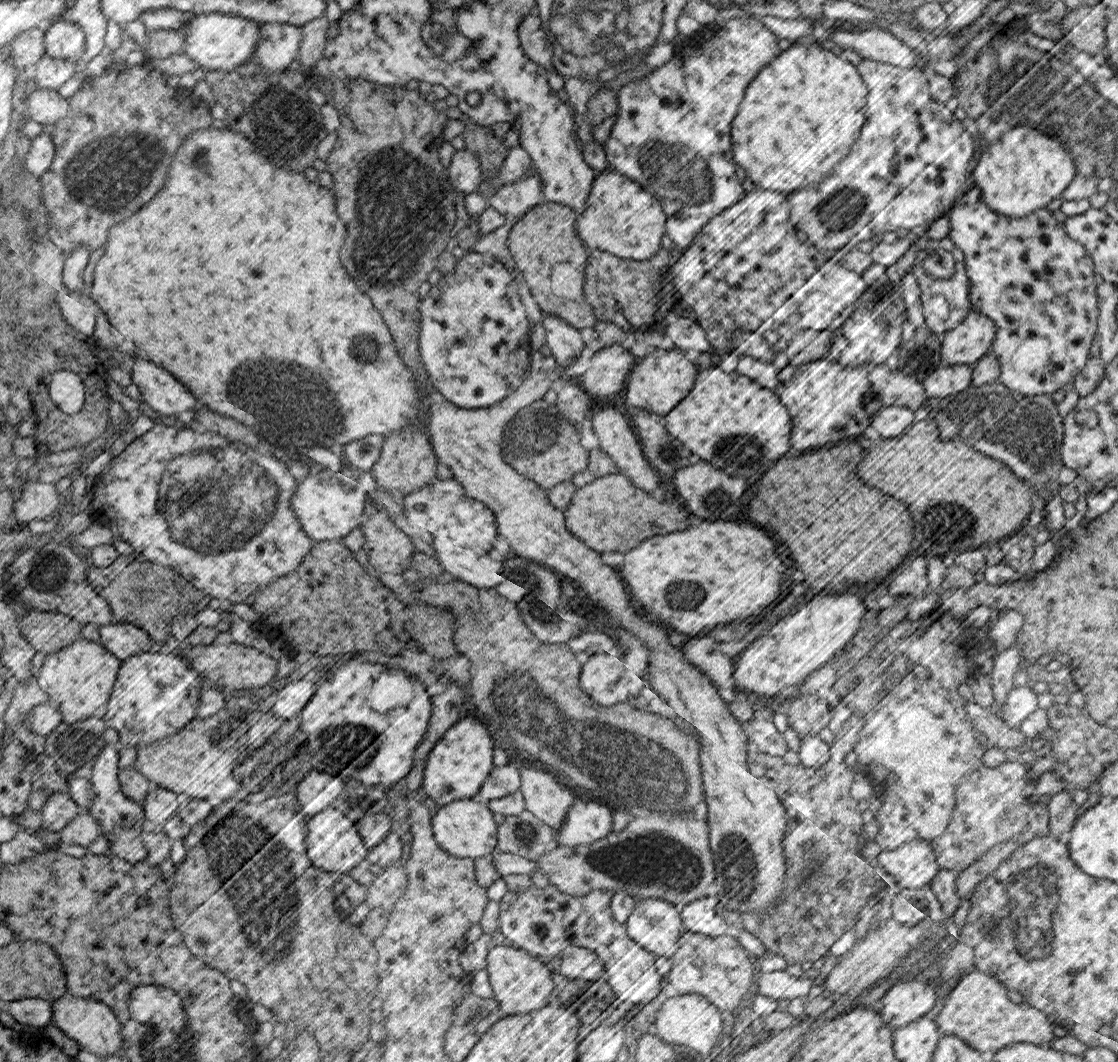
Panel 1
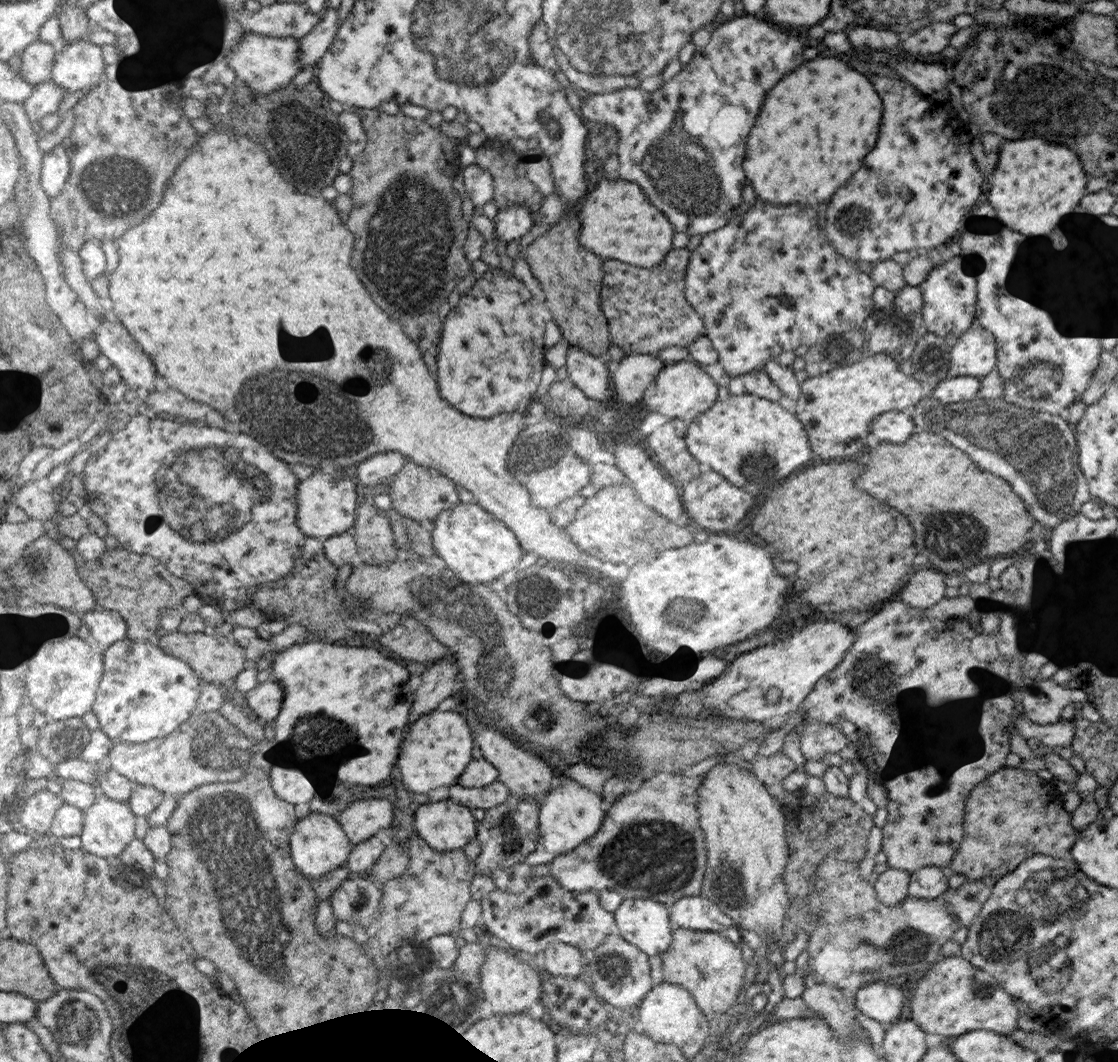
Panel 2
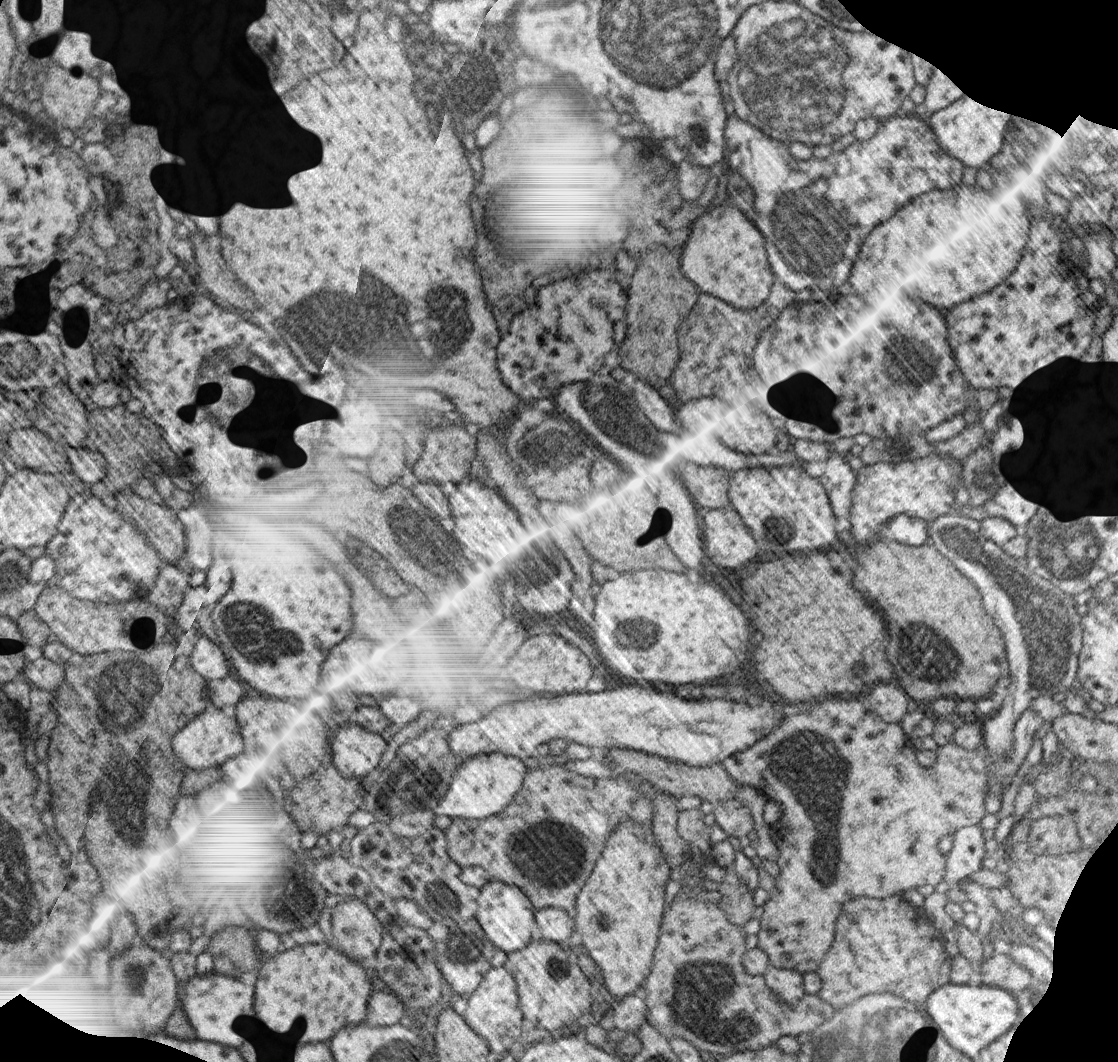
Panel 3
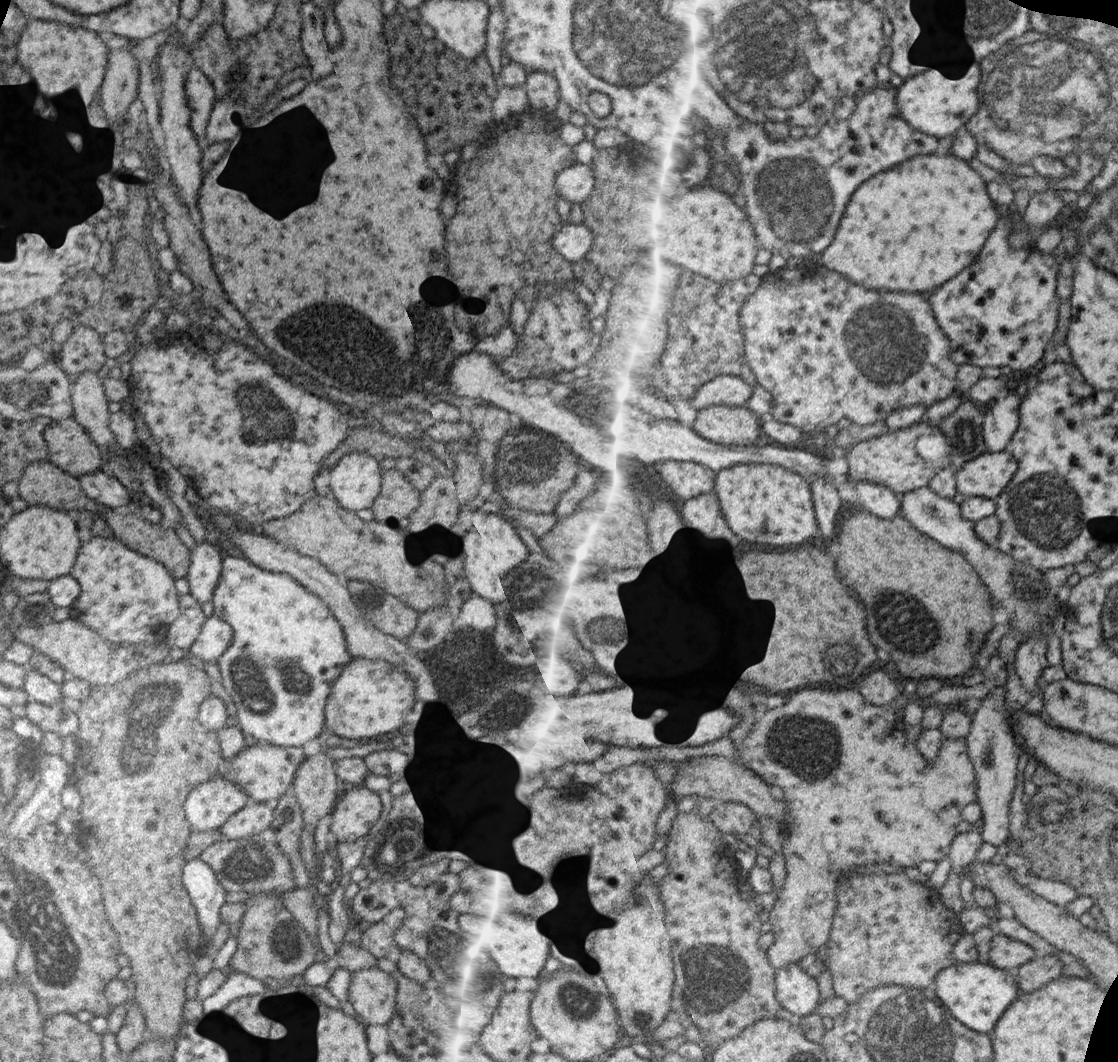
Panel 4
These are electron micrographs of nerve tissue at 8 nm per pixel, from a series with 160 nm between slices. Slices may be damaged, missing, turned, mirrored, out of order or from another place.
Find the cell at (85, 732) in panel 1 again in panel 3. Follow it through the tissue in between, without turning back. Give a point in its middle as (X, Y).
(9, 571)

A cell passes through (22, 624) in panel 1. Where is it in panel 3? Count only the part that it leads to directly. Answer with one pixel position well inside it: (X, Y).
(29, 449)

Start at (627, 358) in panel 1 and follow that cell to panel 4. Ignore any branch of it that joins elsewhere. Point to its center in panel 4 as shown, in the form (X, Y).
(725, 391)

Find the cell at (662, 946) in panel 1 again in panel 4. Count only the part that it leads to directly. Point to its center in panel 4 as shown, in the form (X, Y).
(518, 941)

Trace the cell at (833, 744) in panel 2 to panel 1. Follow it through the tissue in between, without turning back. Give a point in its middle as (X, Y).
(808, 715)

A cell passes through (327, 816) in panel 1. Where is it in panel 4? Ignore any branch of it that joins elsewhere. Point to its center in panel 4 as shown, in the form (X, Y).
(208, 808)

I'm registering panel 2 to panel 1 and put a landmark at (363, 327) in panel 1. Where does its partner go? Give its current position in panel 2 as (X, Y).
(377, 337)

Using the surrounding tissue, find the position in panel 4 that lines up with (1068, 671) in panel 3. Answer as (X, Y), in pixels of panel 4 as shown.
(1060, 642)

